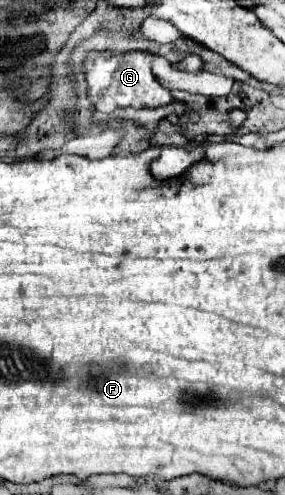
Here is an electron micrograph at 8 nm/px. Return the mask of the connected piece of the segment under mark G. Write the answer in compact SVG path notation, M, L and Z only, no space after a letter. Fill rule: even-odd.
M87 51L83 61L83 73L87 81L87 97L91 105L97 105L101 99L113 99L117 107L131 107L143 103L143 107L155 109L173 101L171 91L161 87L157 77L151 71L151 63L157 55L147 51L129 51L105 57L101 51Z

